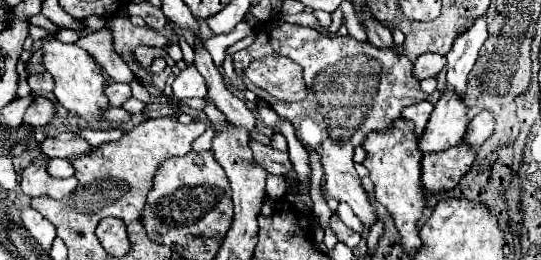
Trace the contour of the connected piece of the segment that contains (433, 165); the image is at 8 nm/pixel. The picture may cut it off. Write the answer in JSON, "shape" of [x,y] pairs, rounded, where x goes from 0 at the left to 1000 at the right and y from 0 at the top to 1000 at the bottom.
{"shape":[[[852,550],[815,588],[789,588],[778,619],[778,719],[793,750],[830,735],[848,712],[848,688],[871,650],[878,581]]]}

